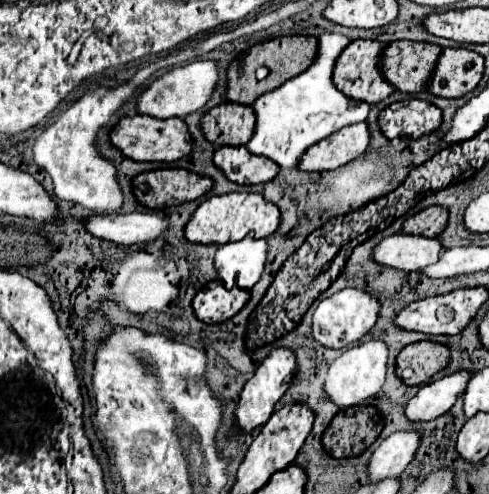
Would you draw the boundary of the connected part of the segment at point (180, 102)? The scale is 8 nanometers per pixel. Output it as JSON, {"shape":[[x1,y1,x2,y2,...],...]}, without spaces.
{"shape":[[196,60,196,62,190,62,190,64,176,66,168,72,164,72,146,90,142,90,138,94,136,112,152,116,152,118,160,118,160,120,186,118,188,114,196,112,198,108,202,108,210,100,210,96,214,92,214,86,216,86,216,80,218,80,216,62]]}

